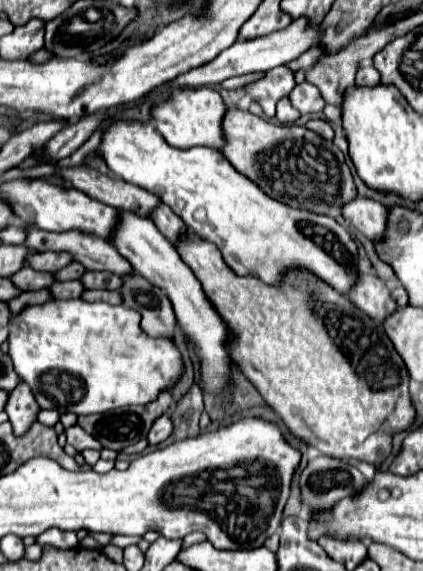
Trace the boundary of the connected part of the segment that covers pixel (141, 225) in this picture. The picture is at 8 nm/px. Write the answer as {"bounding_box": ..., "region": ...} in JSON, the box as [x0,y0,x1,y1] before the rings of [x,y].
{"bounding_box":[110,210,232,392],"region":[[[118,210],[118,222],[114,226],[114,234],[110,234],[110,244],[114,244],[120,256],[124,256],[130,262],[134,272],[142,274],[148,282],[154,282],[154,286],[162,288],[168,294],[178,318],[178,326],[190,338],[196,354],[200,356],[202,380],[204,380],[206,390],[222,392],[226,388],[228,374],[232,368],[230,356],[226,354],[228,330],[222,318],[218,318],[216,310],[210,306],[210,302],[202,294],[202,286],[198,278],[190,270],[190,266],[182,262],[172,242],[160,234],[160,230],[154,226],[154,222],[150,222],[150,218],[142,218],[138,214]]]}

